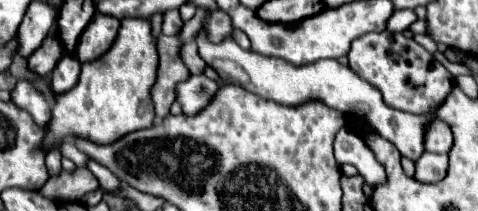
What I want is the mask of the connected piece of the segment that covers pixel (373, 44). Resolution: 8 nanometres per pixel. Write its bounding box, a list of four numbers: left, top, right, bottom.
[348,30,454,116]

